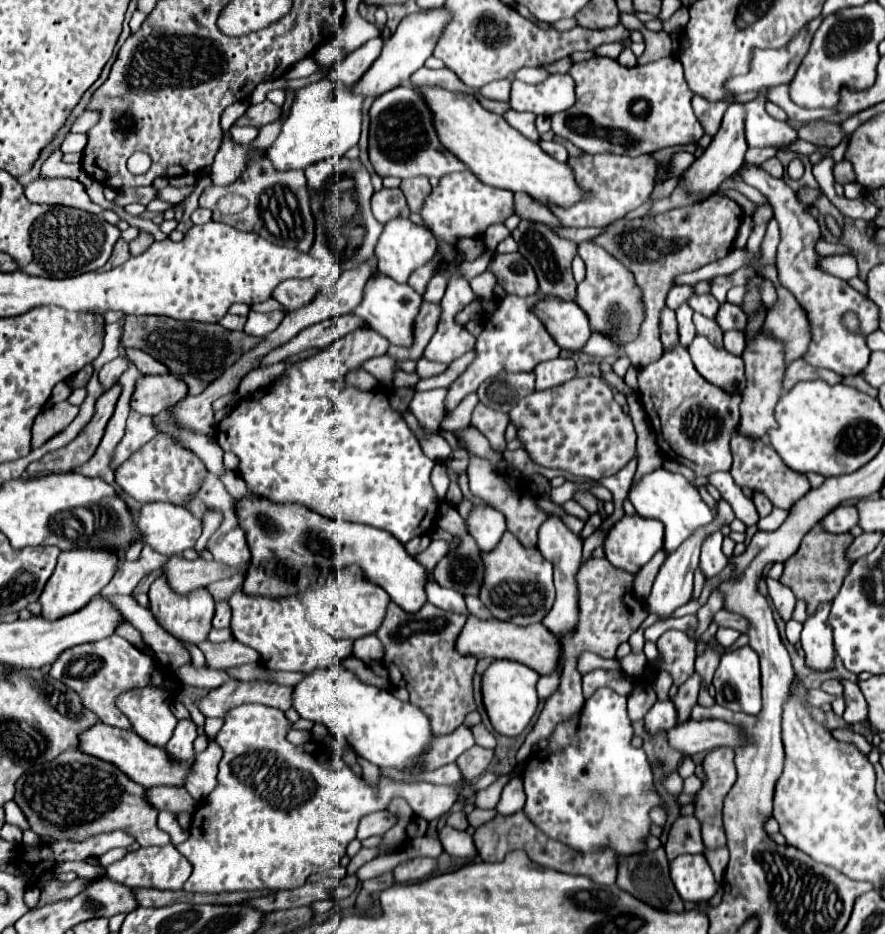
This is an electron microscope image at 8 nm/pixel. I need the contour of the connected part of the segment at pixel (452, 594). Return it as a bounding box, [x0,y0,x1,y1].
[427,579,469,615]

